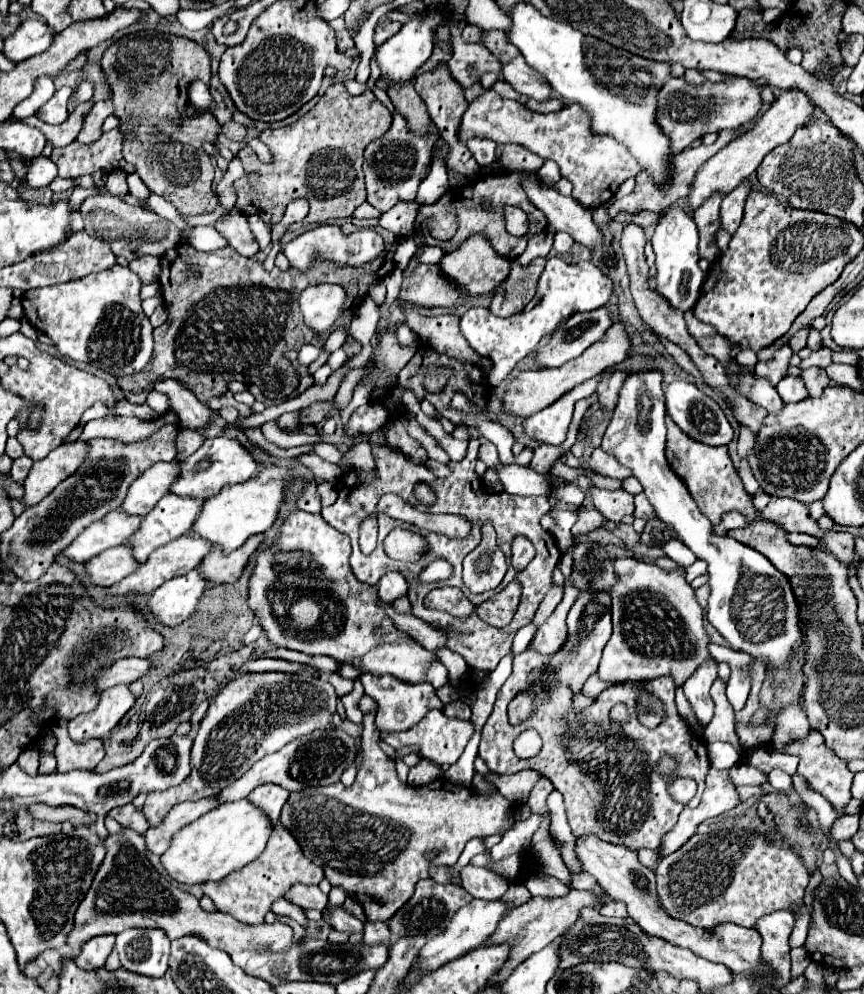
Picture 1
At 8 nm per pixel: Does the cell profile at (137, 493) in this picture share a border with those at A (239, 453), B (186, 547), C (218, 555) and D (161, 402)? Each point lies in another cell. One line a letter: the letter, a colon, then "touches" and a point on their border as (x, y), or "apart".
A: touches (176, 476)
B: apart
C: apart
D: apart

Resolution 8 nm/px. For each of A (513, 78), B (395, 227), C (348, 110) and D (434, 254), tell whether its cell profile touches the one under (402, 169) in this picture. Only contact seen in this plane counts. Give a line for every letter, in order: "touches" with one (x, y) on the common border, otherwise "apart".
A: apart
B: touches (398, 202)
C: touches (364, 156)
D: apart

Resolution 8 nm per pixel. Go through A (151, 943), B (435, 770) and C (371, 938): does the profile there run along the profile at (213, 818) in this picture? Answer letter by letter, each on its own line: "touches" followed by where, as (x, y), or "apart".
A: apart
B: apart
C: apart

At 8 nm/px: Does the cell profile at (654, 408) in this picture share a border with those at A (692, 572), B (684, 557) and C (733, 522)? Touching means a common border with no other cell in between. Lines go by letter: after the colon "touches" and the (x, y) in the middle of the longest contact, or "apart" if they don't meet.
A: touches (705, 562)
B: touches (687, 547)
C: touches (718, 533)

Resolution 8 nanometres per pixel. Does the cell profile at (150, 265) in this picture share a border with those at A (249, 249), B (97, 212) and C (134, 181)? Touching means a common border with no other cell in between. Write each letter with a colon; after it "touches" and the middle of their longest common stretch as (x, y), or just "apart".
A: apart
B: touches (144, 256)
C: apart

